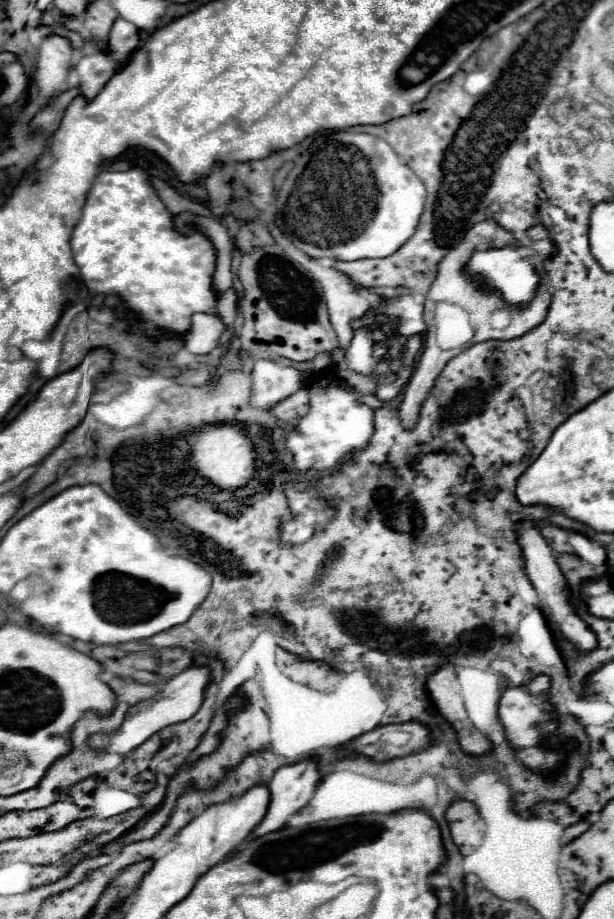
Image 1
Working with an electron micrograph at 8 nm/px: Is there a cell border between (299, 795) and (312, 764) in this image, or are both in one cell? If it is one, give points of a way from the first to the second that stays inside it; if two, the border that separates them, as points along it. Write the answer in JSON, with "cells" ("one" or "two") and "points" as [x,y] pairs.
{"cells":"one","points":[[307,782]]}

